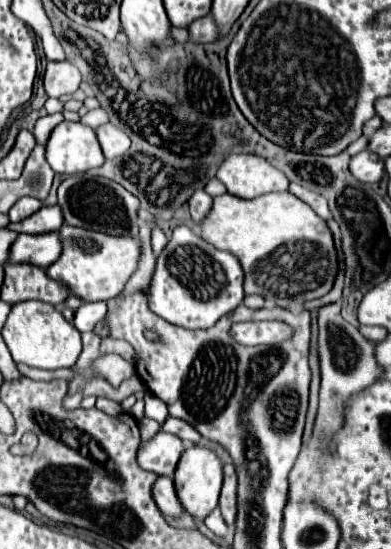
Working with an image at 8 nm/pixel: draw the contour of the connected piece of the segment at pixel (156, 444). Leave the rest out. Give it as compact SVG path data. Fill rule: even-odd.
M159 431L149 443L139 449L137 463L141 465L141 469L153 471L155 475L173 477L183 449L185 445L179 437Z

